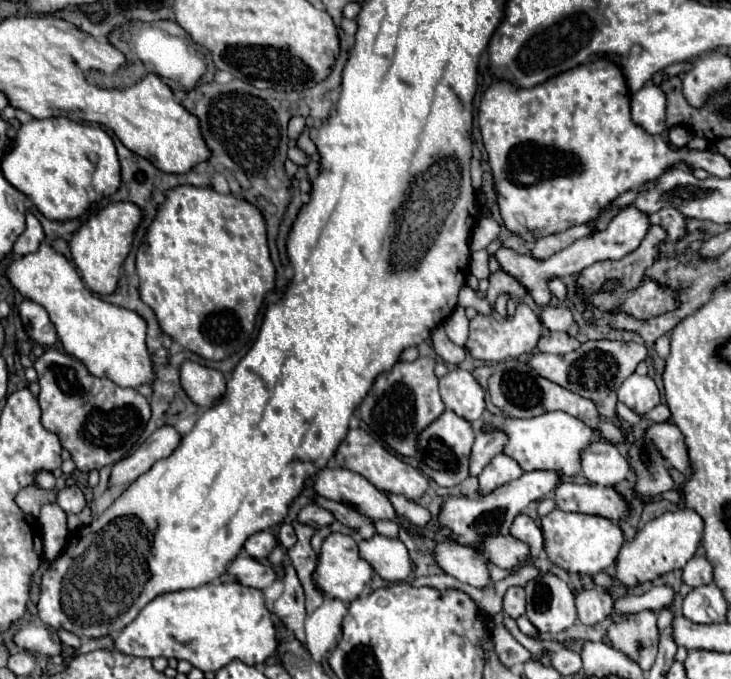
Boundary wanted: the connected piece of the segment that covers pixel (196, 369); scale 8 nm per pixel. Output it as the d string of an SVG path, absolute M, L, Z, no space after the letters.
M184 360L180 366L180 384L186 396L200 408L210 408L226 390L226 378L222 372Z

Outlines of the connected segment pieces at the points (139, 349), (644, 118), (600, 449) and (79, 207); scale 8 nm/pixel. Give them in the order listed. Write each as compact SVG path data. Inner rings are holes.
M48 242L32 254L14 260L4 276L10 284L28 300L46 308L50 322L58 332L58 340L64 350L76 356L94 376L106 376L118 386L138 388L140 384L152 384L152 362L146 350L146 322L134 310L126 310L108 304L94 296L78 276L74 264Z
M646 84L636 94L632 94L630 102L630 116L636 126L642 126L648 134L662 134L664 132L664 116L666 116L666 96L664 92L654 86Z
M598 438L592 440L586 450L582 450L580 466L588 482L600 486L614 486L622 482L630 472L628 460L616 450L616 446Z
M50 116L20 124L16 136L10 142L6 158L2 158L2 174L50 220L78 218L90 210L92 202L114 194L120 186L120 164L112 138L100 126L78 124L64 116Z

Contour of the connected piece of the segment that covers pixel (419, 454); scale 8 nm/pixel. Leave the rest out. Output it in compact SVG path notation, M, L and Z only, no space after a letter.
M444 410L422 434L418 434L418 446L416 446L416 460L420 466L420 472L426 478L432 478L438 486L456 486L462 480L468 478L468 460L470 460L470 448L474 444L474 430L470 422L456 416L452 410Z

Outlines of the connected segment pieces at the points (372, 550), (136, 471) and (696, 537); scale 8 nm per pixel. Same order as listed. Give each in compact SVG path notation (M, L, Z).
M374 534L368 540L360 540L358 550L360 558L364 558L386 582L404 582L412 572L412 560L400 540Z
M172 426L158 428L136 452L122 458L112 466L108 488L132 484L140 474L148 472L158 460L172 454L172 450L180 444L180 436Z
M686 506L676 512L664 512L664 516L648 522L632 542L626 542L618 556L616 580L624 586L636 586L640 582L650 582L662 574L682 568L698 550L702 540L704 522L696 510Z

